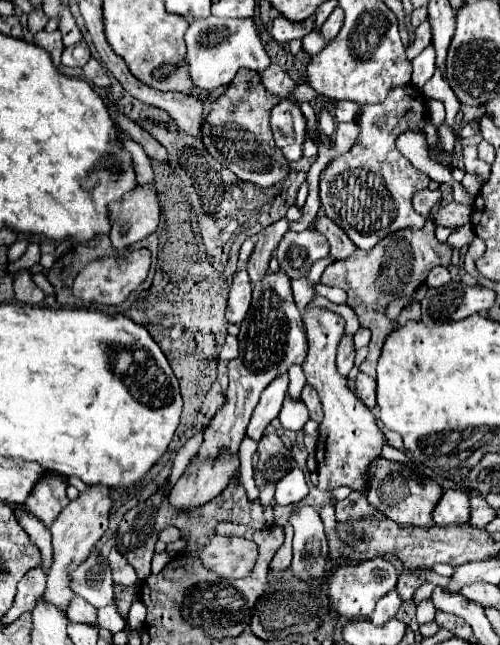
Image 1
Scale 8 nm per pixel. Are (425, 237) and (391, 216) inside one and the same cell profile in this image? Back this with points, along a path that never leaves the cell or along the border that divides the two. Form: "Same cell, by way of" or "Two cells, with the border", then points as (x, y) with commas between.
Two cells, with the border (356, 249), (372, 250), (389, 234), (393, 234), (393, 232), (403, 228), (420, 228), (427, 223), (427, 218)

